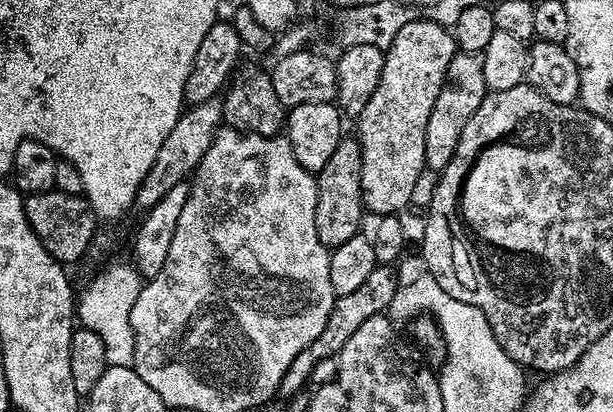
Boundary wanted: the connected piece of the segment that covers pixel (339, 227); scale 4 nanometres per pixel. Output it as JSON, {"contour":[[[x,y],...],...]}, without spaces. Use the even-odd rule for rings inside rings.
{"contour":[[[344,137],[335,144],[333,157],[325,161],[325,169],[317,172],[317,237],[321,237],[321,245],[334,249],[337,245],[345,245],[349,237],[360,234],[365,216],[363,190],[361,189],[361,145],[358,138]]]}

